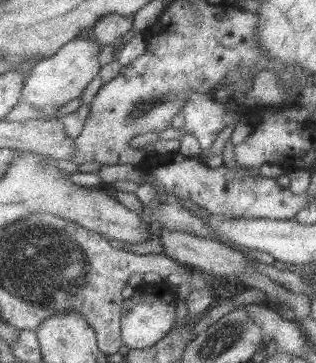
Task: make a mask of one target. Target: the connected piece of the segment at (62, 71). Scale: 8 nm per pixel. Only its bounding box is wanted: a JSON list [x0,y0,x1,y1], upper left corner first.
[21,37,102,113]

